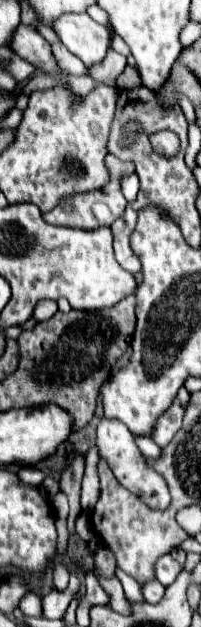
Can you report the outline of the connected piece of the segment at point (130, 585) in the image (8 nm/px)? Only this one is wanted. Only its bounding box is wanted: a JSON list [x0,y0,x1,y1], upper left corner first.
[116,568,144,602]

